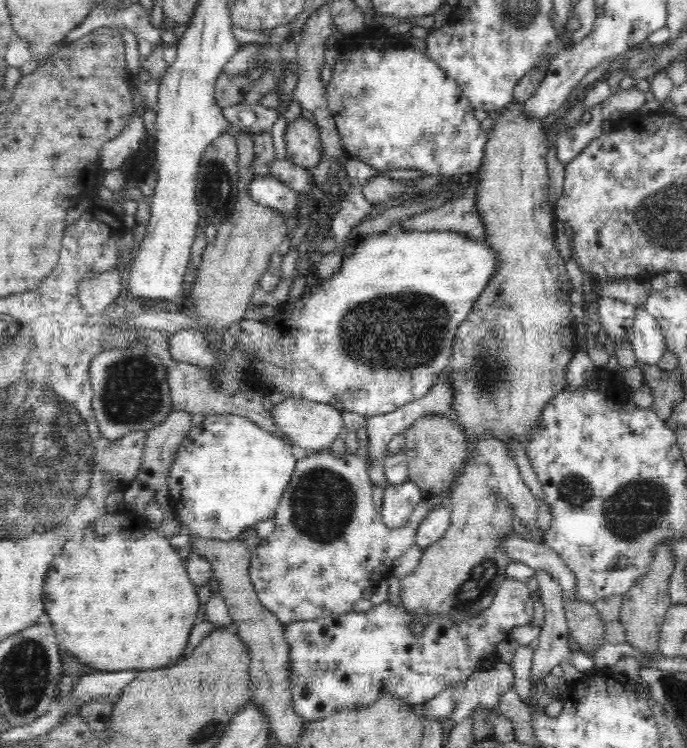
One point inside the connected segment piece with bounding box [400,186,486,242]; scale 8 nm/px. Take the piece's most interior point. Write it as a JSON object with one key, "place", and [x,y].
{"place":[460,214]}

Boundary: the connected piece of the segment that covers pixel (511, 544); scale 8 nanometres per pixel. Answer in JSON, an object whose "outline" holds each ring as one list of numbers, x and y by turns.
{"outline":[[512,532,505,538,504,551,510,562,520,562,552,575,564,592,572,593,576,588,574,573,566,567,558,553,546,544,537,543,536,540,526,539]]}

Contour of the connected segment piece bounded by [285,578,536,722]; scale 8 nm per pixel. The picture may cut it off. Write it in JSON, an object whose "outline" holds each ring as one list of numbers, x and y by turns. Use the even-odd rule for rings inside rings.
{"outline":[[506,578,487,610,456,627,442,617,424,623,420,617,404,611,402,606,392,606,388,601,367,612,353,611,340,617,290,624,285,628,285,636,290,645,293,711,309,722,326,718,338,710,356,710,370,706,382,695,396,697,413,706,428,702,440,692,465,684,473,672,491,669,498,662,496,645,504,640,511,640,512,628,532,623,535,601,524,582],[418,622,422,623,425,631,421,637,416,638,410,627]]}

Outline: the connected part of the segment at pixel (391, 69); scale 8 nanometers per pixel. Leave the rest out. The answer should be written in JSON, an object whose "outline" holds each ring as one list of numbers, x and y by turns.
{"outline":[[362,42,360,47,340,53,332,68,327,102,347,154,376,170,408,168,420,170,427,176,439,174,455,179,480,169,488,136,474,117,475,109,455,79,449,78,427,54,410,46,378,50]]}

